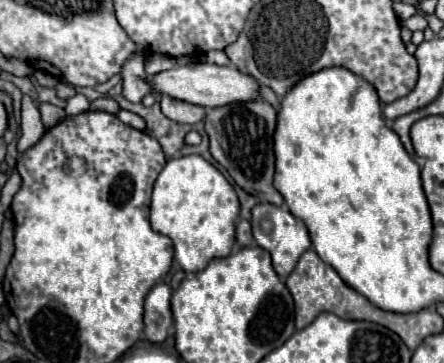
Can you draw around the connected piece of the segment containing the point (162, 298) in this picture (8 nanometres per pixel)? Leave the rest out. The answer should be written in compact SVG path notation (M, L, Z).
M165 282L155 284L145 296L145 338L153 344L161 344L173 326L169 300L171 288Z

